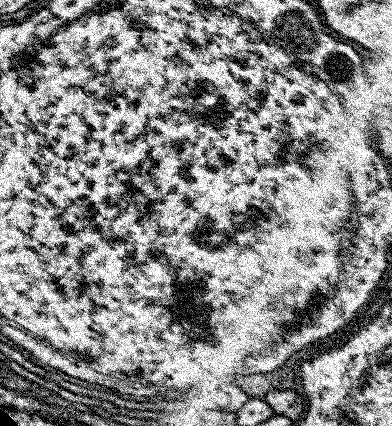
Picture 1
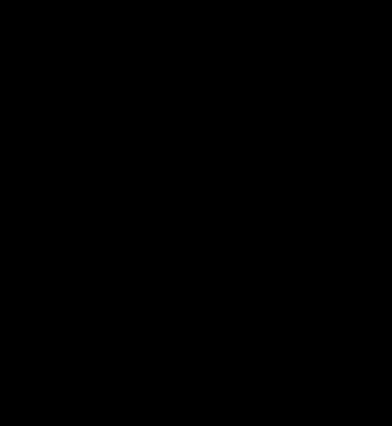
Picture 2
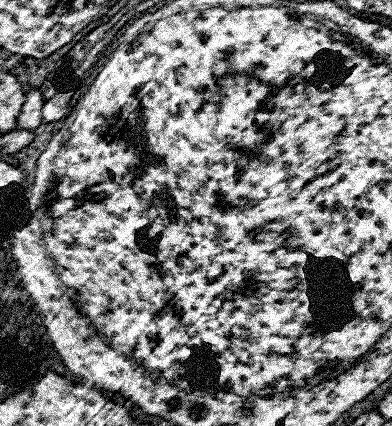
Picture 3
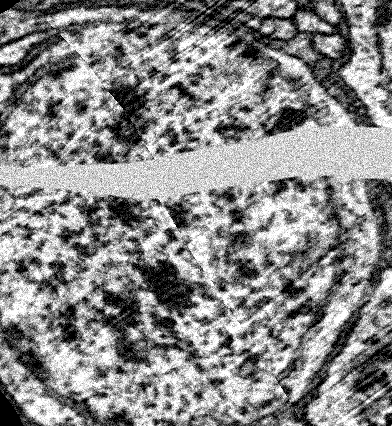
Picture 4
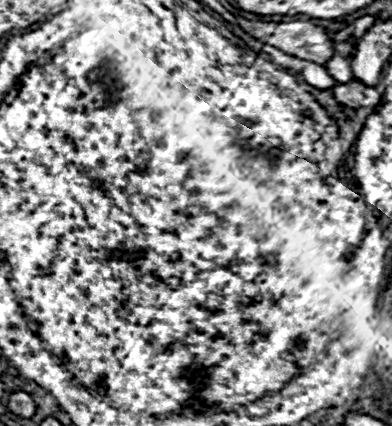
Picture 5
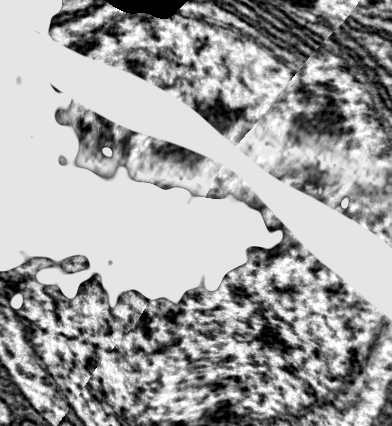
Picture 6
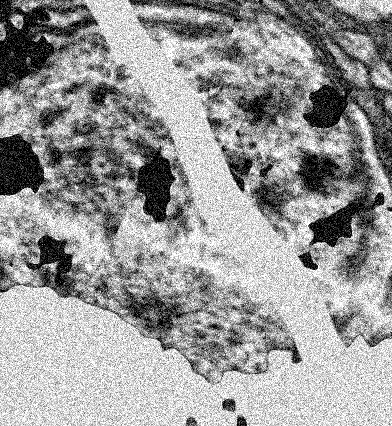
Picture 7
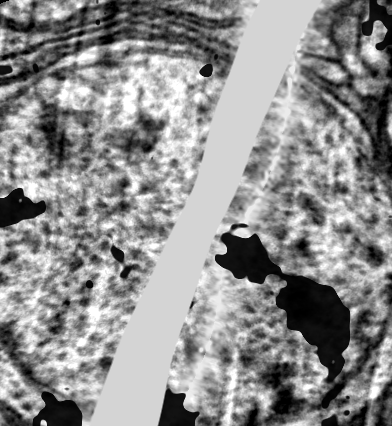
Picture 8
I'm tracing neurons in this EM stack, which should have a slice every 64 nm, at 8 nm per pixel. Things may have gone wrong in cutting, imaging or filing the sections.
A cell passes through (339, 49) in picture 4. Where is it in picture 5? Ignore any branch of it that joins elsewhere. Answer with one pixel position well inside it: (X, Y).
(355, 94)

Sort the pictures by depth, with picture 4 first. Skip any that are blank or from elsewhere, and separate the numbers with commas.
4, 7, 1, 3, 6, 8, 5

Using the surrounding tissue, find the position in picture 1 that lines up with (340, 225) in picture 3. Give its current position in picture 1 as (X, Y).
(109, 105)

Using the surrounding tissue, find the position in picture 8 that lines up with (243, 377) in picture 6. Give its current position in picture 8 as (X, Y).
(290, 363)

